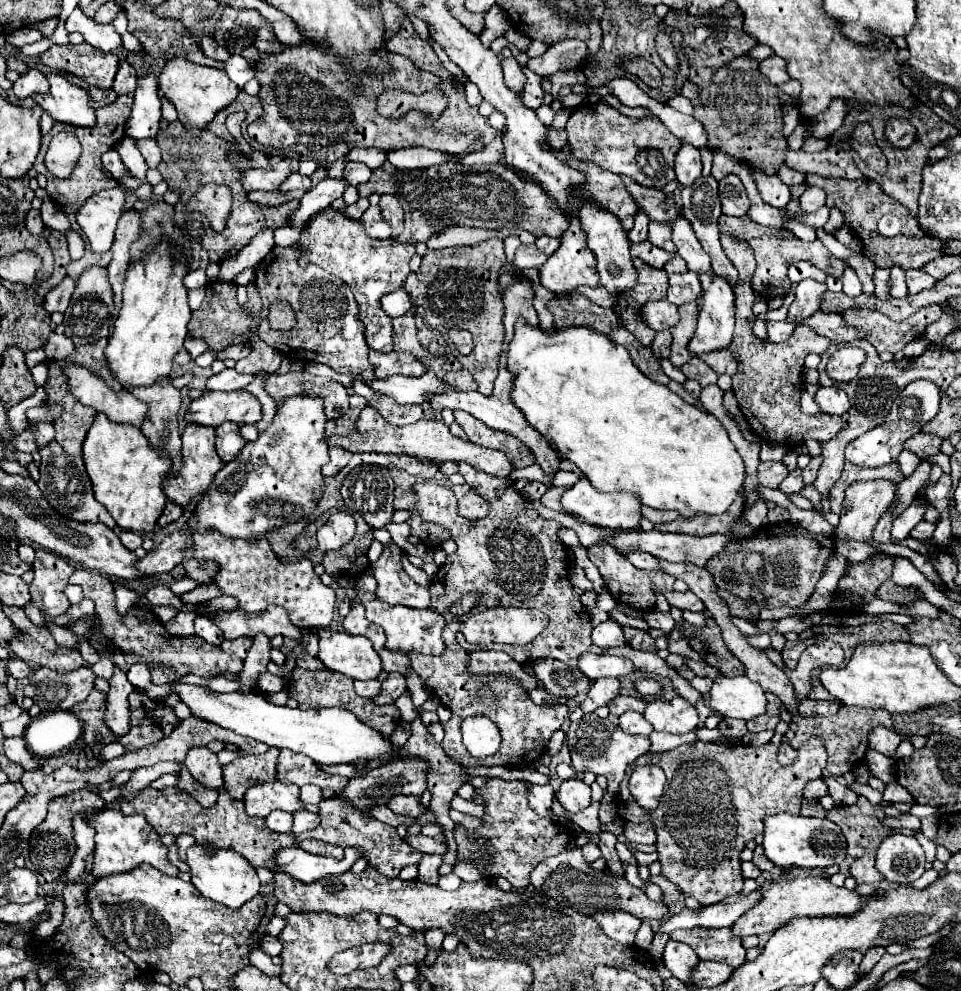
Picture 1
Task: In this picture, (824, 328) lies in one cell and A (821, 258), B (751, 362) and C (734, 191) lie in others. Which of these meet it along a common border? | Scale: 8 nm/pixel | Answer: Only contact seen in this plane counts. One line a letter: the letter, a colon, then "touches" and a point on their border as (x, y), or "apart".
A: apart
B: touches (816, 332)
C: apart

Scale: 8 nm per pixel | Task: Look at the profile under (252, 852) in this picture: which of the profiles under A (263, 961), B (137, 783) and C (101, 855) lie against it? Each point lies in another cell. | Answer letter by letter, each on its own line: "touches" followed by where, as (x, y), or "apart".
A: apart
B: touches (136, 796)
C: touches (139, 814)

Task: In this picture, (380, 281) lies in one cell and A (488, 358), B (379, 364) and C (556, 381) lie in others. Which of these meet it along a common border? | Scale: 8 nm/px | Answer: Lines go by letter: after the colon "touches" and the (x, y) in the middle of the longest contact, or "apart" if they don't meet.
A: touches (405, 279)
B: touches (381, 351)
C: apart

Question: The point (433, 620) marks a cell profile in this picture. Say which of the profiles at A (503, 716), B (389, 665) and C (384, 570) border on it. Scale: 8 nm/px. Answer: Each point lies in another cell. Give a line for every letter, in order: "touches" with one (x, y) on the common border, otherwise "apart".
A: touches (430, 654)
B: touches (395, 651)
C: touches (398, 604)

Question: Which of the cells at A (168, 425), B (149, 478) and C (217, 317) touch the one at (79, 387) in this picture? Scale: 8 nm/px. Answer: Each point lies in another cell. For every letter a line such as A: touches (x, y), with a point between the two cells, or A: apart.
A: touches (144, 403)
B: touches (118, 423)
C: apart

